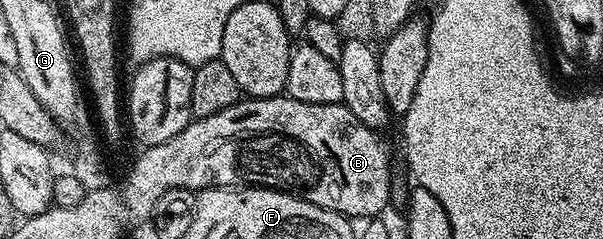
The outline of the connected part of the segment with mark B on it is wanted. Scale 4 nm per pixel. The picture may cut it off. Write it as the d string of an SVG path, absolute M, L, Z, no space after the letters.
M286 93L262 98L265 101L271 101L271 129L293 133L301 137L303 141L307 141L325 161L333 159L332 163L327 165L331 169L331 174L325 174L321 182L306 190L305 196L308 201L323 210L331 210L349 219L356 219L355 217L371 219L382 214L380 212L386 207L391 197L391 165L389 151L376 130L361 123L357 115L349 111L343 102L337 104L306 103L293 99Z

